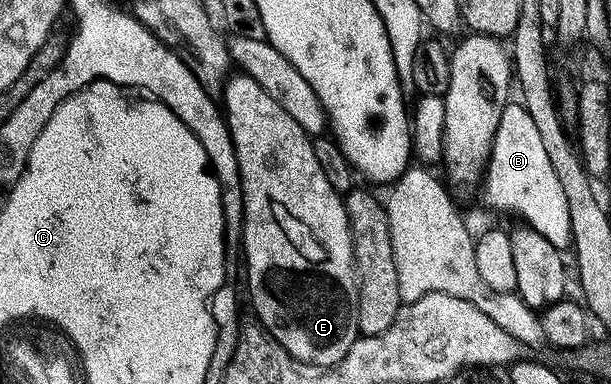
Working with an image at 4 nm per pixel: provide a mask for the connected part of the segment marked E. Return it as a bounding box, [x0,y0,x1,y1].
[222,71,360,367]

